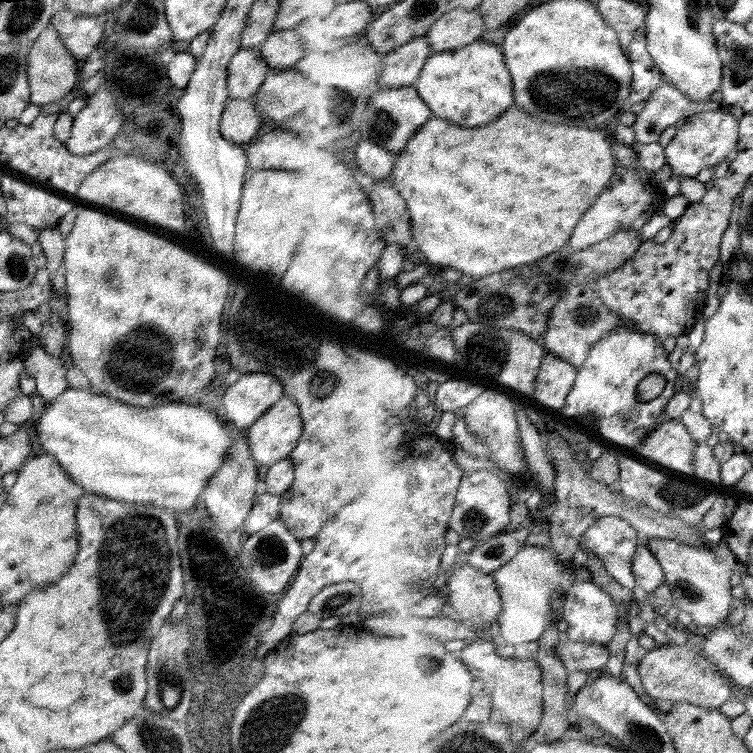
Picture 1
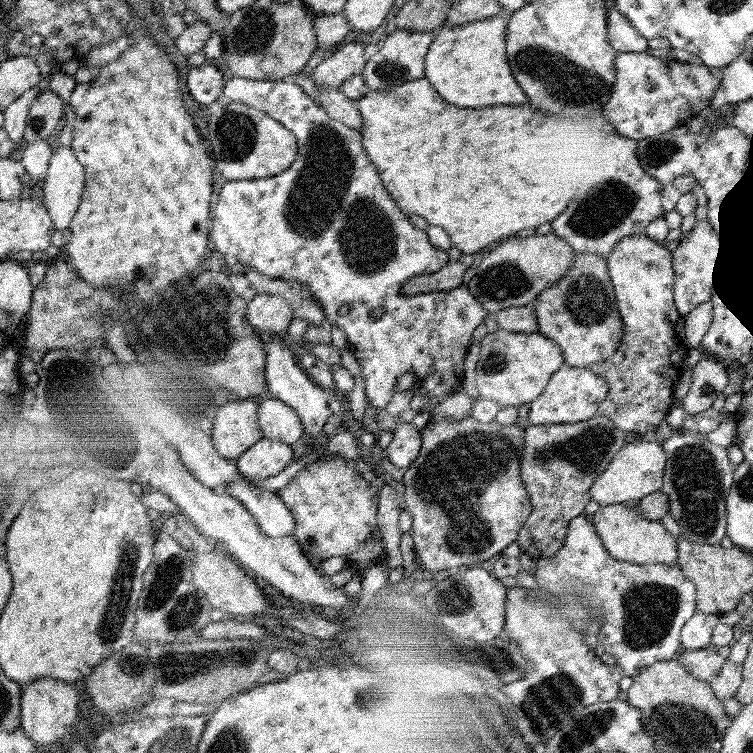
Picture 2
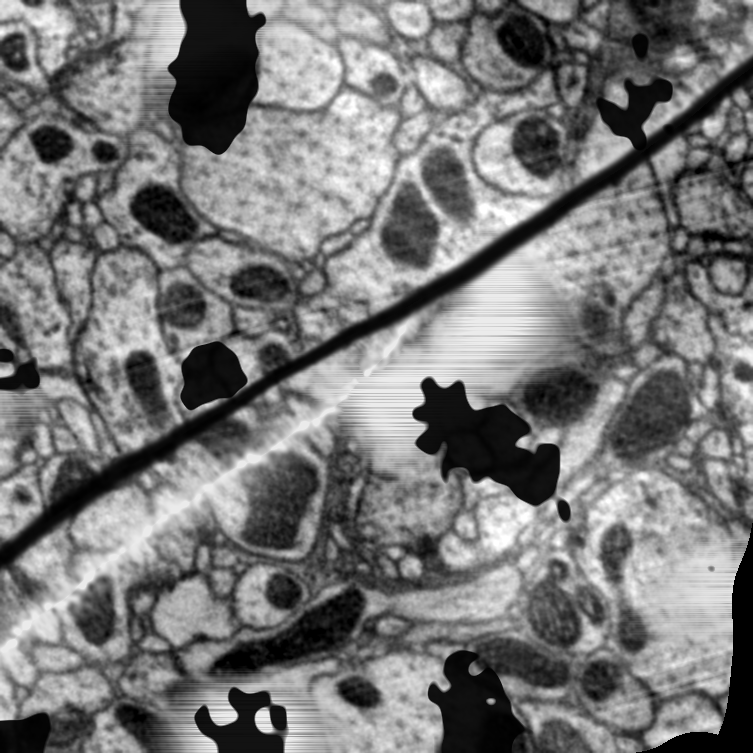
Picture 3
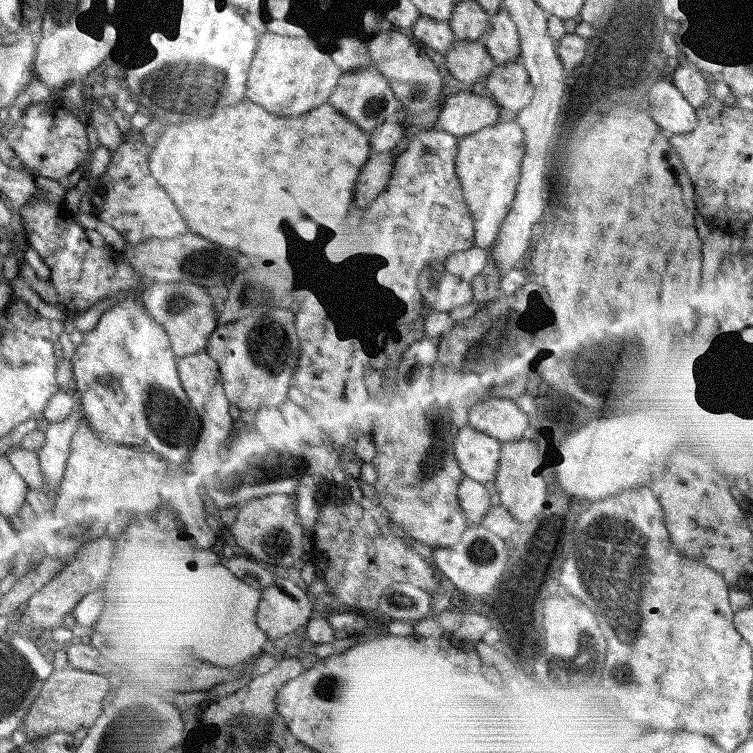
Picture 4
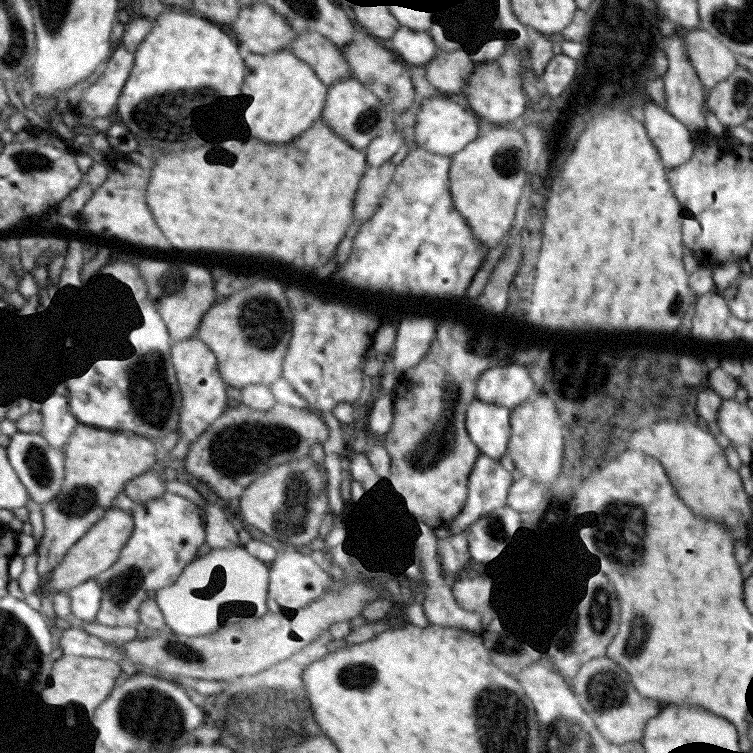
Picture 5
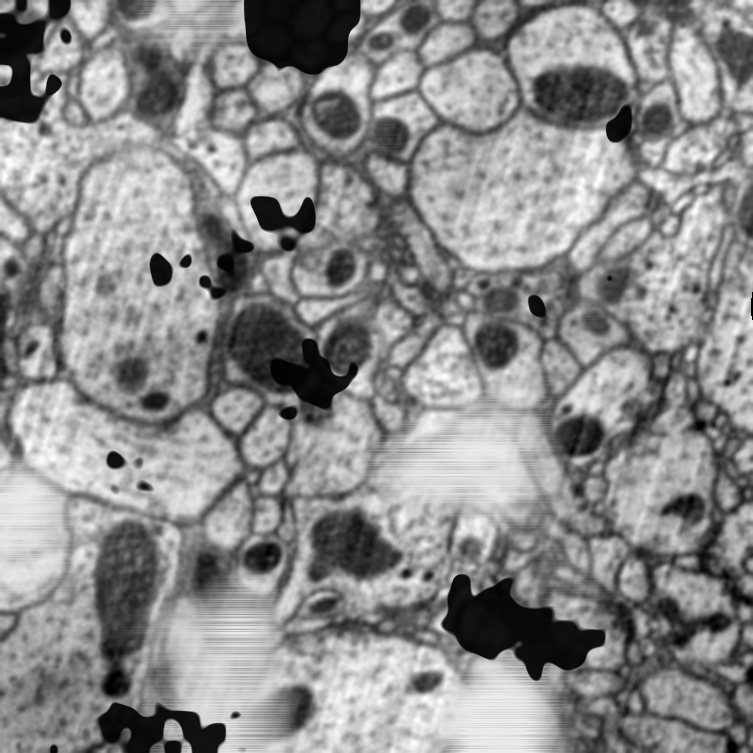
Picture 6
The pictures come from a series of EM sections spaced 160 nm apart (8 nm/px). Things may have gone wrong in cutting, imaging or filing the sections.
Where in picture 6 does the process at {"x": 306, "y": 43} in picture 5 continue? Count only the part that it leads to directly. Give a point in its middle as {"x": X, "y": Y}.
{"x": 402, "y": 73}

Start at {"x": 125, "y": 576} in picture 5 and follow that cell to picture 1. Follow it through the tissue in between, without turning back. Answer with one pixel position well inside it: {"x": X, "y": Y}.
{"x": 612, "y": 539}

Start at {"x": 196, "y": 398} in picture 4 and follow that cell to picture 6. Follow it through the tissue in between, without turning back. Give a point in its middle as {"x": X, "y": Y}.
{"x": 562, "y": 370}

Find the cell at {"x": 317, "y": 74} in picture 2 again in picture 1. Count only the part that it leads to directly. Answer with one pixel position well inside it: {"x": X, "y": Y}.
{"x": 281, "y": 149}

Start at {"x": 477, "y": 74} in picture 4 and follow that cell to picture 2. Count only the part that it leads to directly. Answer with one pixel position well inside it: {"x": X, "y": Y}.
{"x": 330, "y": 29}

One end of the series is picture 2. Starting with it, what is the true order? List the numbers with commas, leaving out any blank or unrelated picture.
2, 3, 5, 4, 1, 6

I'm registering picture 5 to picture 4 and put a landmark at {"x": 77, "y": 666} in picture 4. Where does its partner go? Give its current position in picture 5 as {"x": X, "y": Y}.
{"x": 87, "y": 650}

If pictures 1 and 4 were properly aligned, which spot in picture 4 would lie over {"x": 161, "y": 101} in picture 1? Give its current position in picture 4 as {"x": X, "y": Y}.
{"x": 594, "y": 73}

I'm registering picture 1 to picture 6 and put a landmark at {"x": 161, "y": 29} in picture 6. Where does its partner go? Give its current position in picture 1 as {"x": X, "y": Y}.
{"x": 156, "y": 51}

